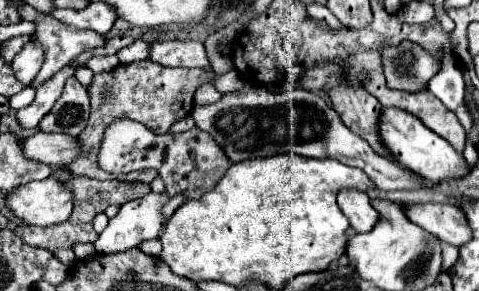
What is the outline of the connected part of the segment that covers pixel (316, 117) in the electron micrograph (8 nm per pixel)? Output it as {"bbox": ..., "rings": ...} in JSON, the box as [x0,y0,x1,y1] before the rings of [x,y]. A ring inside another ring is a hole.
{"bbox":[191,83,423,191],"rings":[[[247,83],[239,93],[223,95],[215,105],[195,105],[191,111],[195,125],[207,131],[219,147],[227,153],[231,163],[253,157],[269,157],[279,153],[297,153],[303,157],[333,157],[349,167],[363,169],[369,179],[383,191],[423,189],[423,181],[407,169],[393,165],[379,157],[365,139],[347,131],[339,113],[327,107],[327,99],[311,91],[283,91],[271,93],[263,85]]]}

